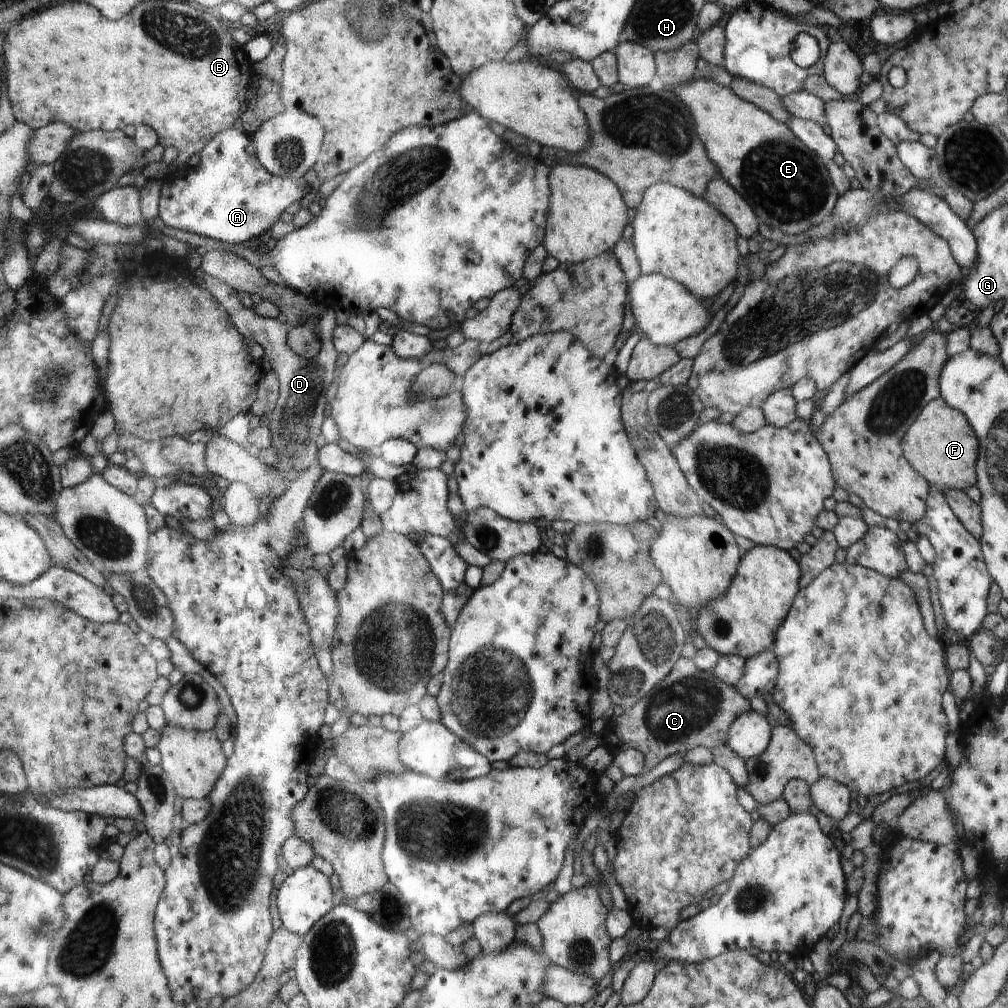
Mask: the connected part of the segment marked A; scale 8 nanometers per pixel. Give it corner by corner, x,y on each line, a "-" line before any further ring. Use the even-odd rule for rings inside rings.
240,125
221,132
203,150
201,161
192,174
185,178
168,178
163,181
160,218
166,225
180,230
197,233
202,236
216,238
224,242
236,243
244,240
258,239
262,232
280,218
280,214
289,208
290,204
299,203
308,196
312,186
304,177
284,178
270,174
257,159
253,139
247,135

